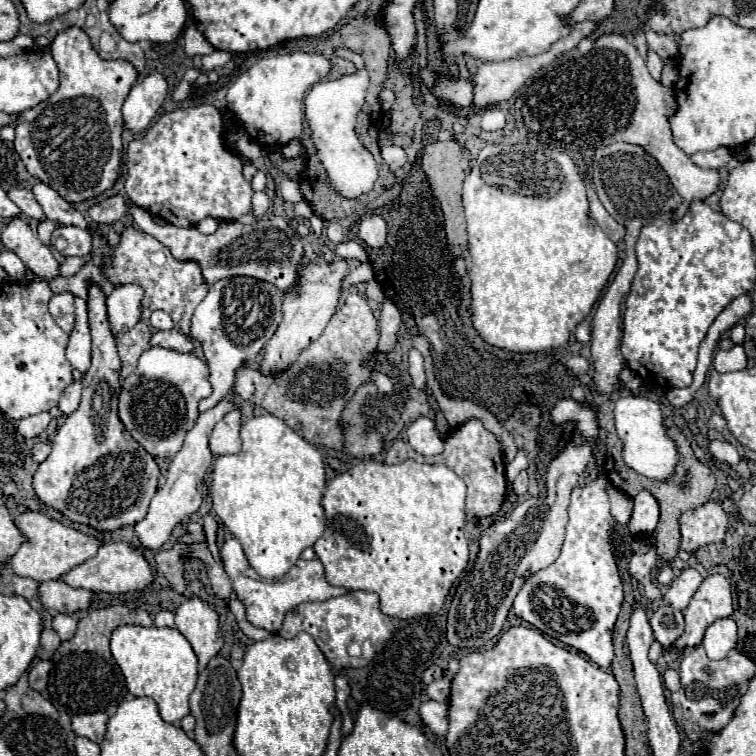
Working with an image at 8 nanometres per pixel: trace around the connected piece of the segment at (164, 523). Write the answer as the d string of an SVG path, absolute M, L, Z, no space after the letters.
M228 392L226 398L220 400L220 404L216 404L212 410L206 410L206 412L202 412L198 416L196 426L184 438L184 446L170 460L170 466L168 466L168 472L166 472L166 482L154 494L146 518L134 526L142 546L152 548L152 550L160 548L168 540L168 536L172 534L174 526L180 524L184 518L188 518L190 514L194 514L200 508L200 504L202 504L202 500L206 496L206 480L204 478L206 478L206 474L210 470L210 464L212 464L212 452L208 448L208 436L210 436L214 424L220 422L224 418L224 414L228 414L228 412L232 412L236 408L238 406L234 402L234 394Z

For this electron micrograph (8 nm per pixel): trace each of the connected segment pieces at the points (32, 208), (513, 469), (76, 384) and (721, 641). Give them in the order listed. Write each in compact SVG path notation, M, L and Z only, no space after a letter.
M12 188L12 190L8 190L8 198L22 210L24 216L34 218L34 220L38 220L38 222L44 220L44 212L42 212L40 204L36 202L36 198L34 198L34 194L32 194L30 190Z
M518 450L518 454L516 454L516 458L506 466L506 478L508 478L508 488L512 486L512 480L516 478L516 474L520 472L520 470L526 470L528 468L528 456L526 456L526 452L524 450Z
M74 380L74 382L62 392L58 408L60 408L66 416L72 414L72 412L78 408L78 404L80 404L80 390L82 390L82 382L80 382L80 380Z
M732 618L716 620L708 626L702 646L710 660L722 660L736 646L736 624Z

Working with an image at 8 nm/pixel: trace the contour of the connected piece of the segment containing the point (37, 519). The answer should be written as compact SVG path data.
M26 512L20 518L16 518L16 524L28 536L28 542L24 542L20 546L20 550L12 556L10 566L12 566L14 574L26 576L26 578L32 578L38 582L62 578L64 574L68 574L68 570L80 566L80 562L94 558L96 550L104 544L102 538L86 536L86 534L82 534L62 522L50 520L48 516L44 516L40 512Z

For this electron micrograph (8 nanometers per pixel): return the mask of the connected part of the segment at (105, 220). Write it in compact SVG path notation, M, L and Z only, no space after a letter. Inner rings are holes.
M112 196L112 198L106 198L104 202L92 206L88 210L90 218L98 224L114 224L118 220L122 220L128 212L128 204L122 196Z

